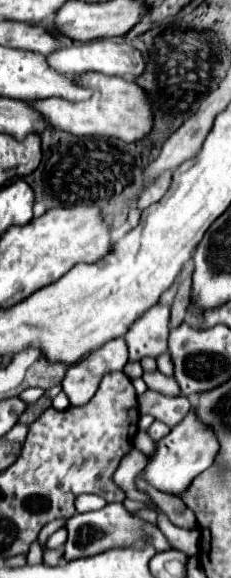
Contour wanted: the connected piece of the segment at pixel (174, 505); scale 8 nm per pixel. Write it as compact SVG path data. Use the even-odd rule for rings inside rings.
M141 477L135 479L135 485L139 491L147 493L155 501L155 505L159 505L159 509L169 517L169 521L173 521L175 525L179 525L183 529L195 527L195 513L191 513L191 509L187 509L187 505L183 505L181 499L155 491L155 487L147 485L147 481L143 481Z

